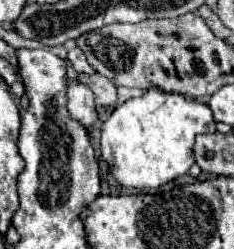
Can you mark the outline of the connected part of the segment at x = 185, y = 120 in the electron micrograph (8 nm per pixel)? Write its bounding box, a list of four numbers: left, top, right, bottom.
[101,89,216,189]

